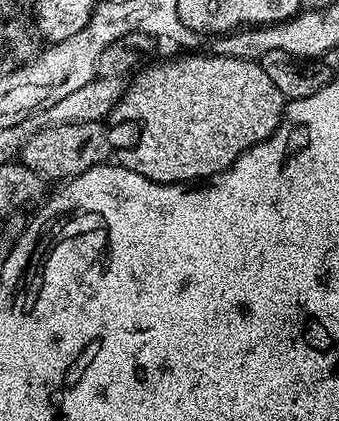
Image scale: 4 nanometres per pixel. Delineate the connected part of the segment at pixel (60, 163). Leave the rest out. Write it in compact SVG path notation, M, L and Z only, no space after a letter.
M104 122L66 123L34 133L22 148L20 162L45 179L67 180L76 178L94 166L103 165L111 157L111 149L107 125Z

